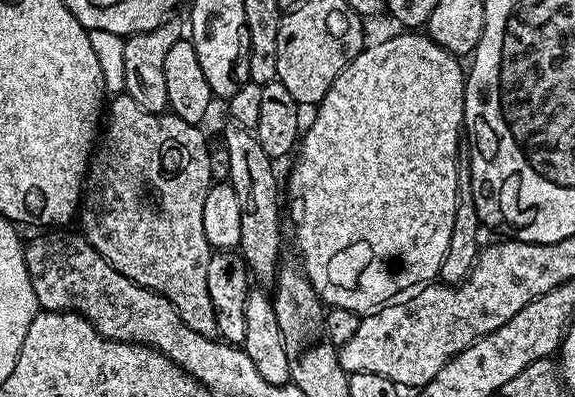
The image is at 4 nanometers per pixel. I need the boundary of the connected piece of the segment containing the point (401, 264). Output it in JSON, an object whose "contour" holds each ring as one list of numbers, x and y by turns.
{"contour":[[401,32,394,38,385,38,382,42,366,45,343,72,331,84,327,96,315,107,317,115,313,123,304,127,296,151,297,163,293,166,293,175,289,178,289,202,287,198,287,218,293,221,293,234,297,237,297,246,301,249,300,261,308,279,311,280,317,295,326,307,347,308,364,315,374,308,380,308,412,291,418,284,429,284,441,273,441,265,447,256,451,244,451,228,455,224,457,207,457,145,463,142,465,125,465,75,466,67,456,54,447,52,435,40,421,32]]}

